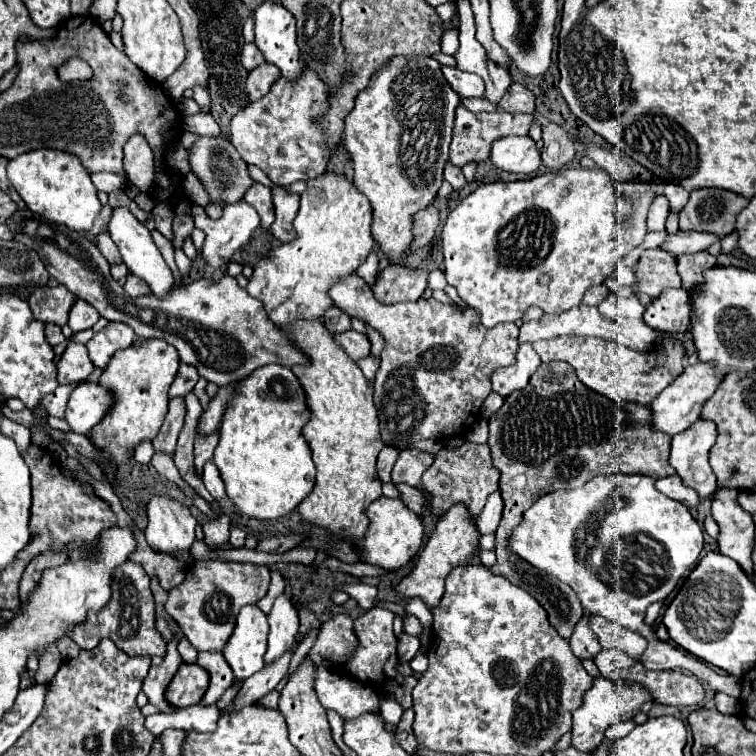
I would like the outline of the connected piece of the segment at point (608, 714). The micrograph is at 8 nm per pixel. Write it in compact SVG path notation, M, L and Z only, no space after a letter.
M604 677L594 679L592 687L584 695L584 705L572 713L572 747L582 753L594 753L604 739L604 731L608 725L614 725L624 719L632 719L640 713L640 705L650 701L650 693L640 685L614 685Z

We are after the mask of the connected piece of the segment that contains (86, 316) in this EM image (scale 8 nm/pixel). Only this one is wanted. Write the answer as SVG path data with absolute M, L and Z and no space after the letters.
M76 299L76 303L70 309L70 319L68 319L68 327L78 333L84 329L92 329L92 325L98 321L98 311L92 305L86 305L86 301Z

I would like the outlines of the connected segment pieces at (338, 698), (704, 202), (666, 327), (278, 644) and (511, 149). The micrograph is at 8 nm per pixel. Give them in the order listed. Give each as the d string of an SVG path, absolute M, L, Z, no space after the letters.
M318 667L314 673L314 691L324 709L334 709L342 719L360 717L362 713L378 713L378 695L370 685L338 673L330 667Z
M698 189L690 195L686 209L682 209L680 229L712 233L726 237L734 231L736 215L748 205L746 199L724 189Z
M682 287L666 289L662 297L654 299L646 307L642 319L656 331L676 335L690 331L690 311L692 311L690 293L686 293Z
M282 593L274 599L272 611L268 613L268 651L266 663L280 657L284 651L294 647L294 639L298 633L298 615L292 601Z
M502 137L492 145L492 163L508 173L534 173L542 165L536 143L530 137Z

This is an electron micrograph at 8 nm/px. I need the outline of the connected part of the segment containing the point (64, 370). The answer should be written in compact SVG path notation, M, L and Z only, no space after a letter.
M70 343L64 351L62 359L58 361L58 383L82 383L90 377L94 371L94 365L90 363L90 357L86 353L86 345Z

